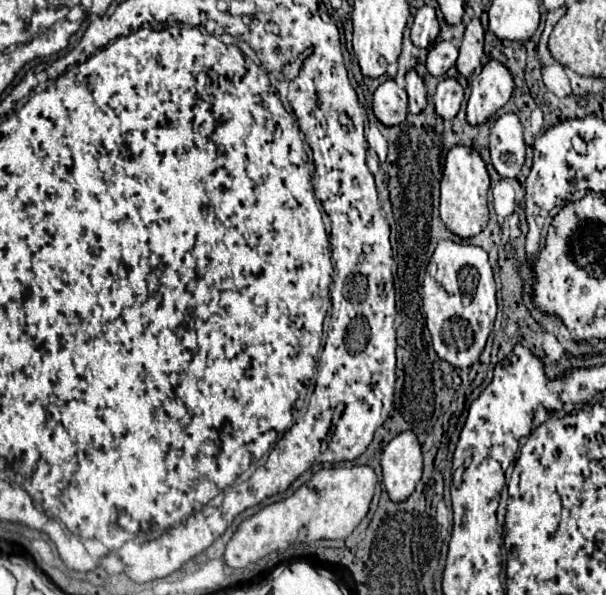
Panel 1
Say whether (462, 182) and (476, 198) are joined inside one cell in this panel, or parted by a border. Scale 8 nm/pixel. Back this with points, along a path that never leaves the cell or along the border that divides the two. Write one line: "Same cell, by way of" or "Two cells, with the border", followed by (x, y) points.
Same cell, by way of (470, 188)

